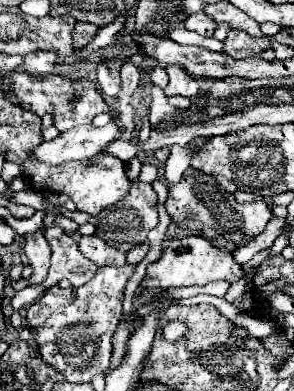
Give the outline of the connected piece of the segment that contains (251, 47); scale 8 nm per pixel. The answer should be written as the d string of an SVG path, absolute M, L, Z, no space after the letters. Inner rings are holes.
M231 31L225 39L225 47L223 53L235 57L235 59L245 59L245 57L255 57L261 51L265 51L267 47L271 47L269 39L257 39L257 37L249 37L243 35L243 31Z

